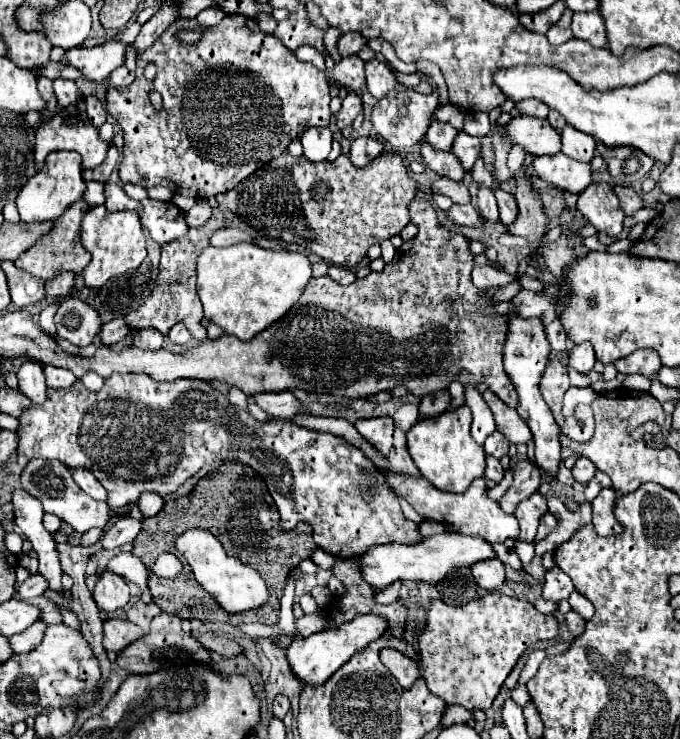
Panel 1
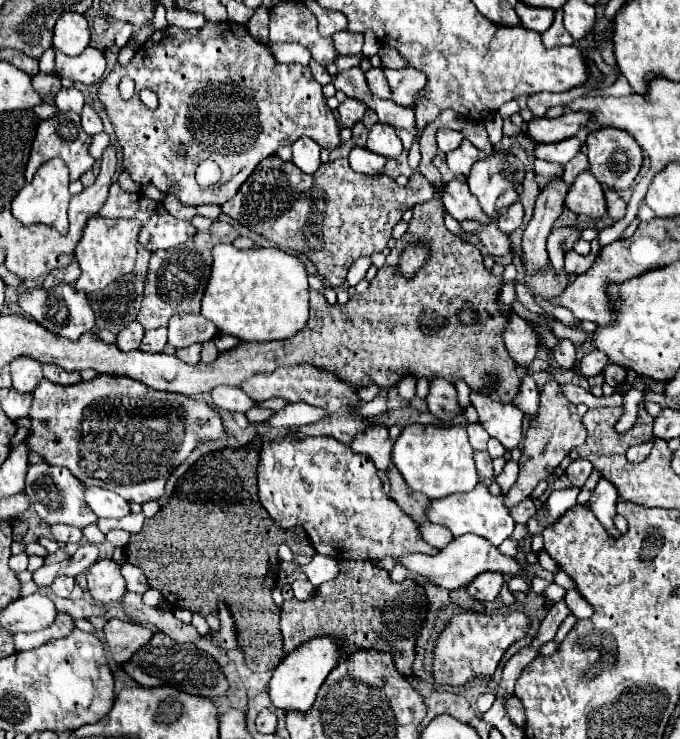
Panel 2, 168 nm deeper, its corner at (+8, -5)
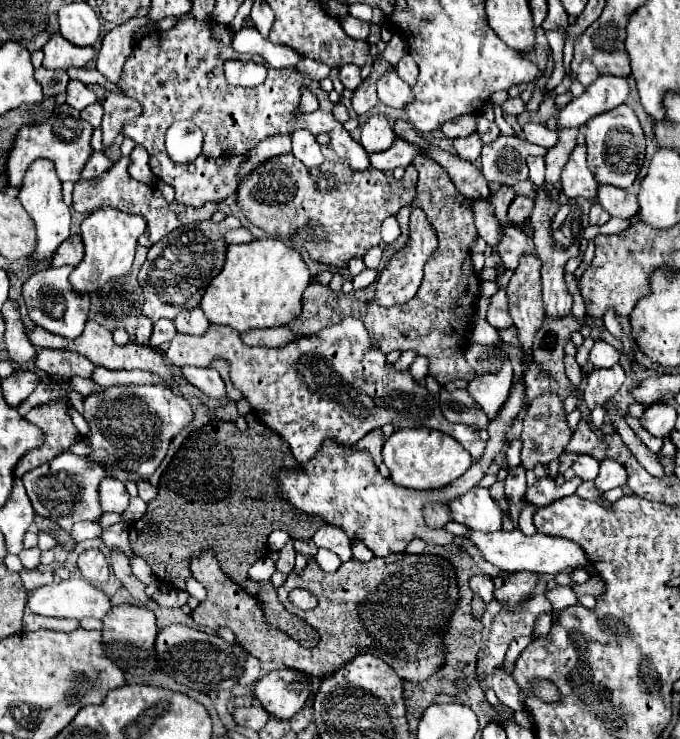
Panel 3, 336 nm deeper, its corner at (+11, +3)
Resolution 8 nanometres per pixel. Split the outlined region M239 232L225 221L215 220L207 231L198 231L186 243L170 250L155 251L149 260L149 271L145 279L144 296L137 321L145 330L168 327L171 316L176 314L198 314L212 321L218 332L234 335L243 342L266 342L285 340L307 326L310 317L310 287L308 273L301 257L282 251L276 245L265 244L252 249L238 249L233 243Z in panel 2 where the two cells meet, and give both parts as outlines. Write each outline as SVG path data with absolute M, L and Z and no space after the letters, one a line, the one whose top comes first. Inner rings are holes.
M215 220L210 229L198 231L186 243L181 243L170 250L155 251L149 260L141 310L136 319L141 326L145 330L168 327L168 321L173 315L200 313L201 300L211 275L212 250L216 245L233 244L239 236L238 230L233 225Z
M220 244L212 250L212 268L207 288L201 300L200 312L218 327L218 332L234 335L243 342L285 340L307 326L310 317L310 287L308 273L301 257L282 251L276 245L265 244L252 249L238 249L233 244Z

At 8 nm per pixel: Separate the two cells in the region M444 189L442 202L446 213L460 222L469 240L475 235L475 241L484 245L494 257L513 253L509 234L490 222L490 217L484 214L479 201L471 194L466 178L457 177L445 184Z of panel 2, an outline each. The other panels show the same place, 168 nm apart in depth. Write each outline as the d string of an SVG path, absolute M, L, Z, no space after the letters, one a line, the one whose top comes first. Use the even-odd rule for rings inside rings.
M457 177L445 184L442 192L442 202L446 213L458 222L464 220L477 220L478 223L487 224L490 217L484 214L479 201L471 194L466 178Z
M464 220L460 222L461 227L466 232L468 239L475 235L475 241L480 242L487 248L490 255L505 256L513 253L512 241L508 233L503 233L497 227L496 223L488 222L487 224L478 223L477 220Z

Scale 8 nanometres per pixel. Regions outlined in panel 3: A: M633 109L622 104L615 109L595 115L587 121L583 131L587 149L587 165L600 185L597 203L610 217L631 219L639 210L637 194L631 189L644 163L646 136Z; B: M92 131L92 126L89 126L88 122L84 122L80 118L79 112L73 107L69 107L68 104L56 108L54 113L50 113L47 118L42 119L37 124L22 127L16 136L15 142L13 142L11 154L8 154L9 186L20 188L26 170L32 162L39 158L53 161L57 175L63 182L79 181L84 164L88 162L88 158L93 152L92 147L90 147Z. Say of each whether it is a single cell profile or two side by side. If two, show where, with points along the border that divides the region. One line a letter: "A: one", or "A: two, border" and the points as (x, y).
A: two, border (600, 185), (614, 184), (621, 188), (628, 187), (630, 189)
B: one

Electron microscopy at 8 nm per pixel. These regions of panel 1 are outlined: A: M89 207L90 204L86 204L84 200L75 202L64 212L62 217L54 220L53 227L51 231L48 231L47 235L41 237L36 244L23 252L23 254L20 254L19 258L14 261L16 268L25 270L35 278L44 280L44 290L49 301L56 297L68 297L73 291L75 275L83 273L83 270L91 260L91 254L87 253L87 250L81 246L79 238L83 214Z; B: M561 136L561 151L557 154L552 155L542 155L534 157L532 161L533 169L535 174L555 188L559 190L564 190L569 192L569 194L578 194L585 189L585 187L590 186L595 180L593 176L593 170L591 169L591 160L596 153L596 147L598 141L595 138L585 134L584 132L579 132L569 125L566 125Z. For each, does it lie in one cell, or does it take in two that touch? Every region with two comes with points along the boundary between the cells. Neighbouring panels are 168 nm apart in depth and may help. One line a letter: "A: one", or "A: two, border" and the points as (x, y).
A: two, border (74, 275), (69, 271), (61, 272), (44, 282)
B: two, border (560, 152), (562, 151), (573, 159), (588, 163)

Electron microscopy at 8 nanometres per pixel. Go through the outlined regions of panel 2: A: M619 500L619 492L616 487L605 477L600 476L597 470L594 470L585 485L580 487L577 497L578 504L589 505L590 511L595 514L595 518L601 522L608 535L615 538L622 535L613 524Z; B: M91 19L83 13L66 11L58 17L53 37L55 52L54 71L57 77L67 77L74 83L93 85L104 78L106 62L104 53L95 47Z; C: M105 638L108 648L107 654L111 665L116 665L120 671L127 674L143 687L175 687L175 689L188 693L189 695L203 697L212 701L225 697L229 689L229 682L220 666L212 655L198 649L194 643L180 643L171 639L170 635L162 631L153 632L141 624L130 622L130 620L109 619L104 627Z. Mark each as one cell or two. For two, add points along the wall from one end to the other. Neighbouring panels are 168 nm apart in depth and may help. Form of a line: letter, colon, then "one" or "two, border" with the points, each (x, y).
A: two, border (600, 476), (591, 491), (587, 501), (588, 504)
B: two, border (93, 44), (88, 45), (75, 56), (70, 56), (58, 49), (54, 50)
C: two, border (154, 632), (150, 639), (126, 663), (119, 667)

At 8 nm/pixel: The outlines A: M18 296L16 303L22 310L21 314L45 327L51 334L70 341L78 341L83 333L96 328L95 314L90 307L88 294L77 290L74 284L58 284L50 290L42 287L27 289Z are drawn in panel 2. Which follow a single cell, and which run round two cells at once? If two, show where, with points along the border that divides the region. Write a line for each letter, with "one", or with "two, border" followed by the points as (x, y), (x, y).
A: one

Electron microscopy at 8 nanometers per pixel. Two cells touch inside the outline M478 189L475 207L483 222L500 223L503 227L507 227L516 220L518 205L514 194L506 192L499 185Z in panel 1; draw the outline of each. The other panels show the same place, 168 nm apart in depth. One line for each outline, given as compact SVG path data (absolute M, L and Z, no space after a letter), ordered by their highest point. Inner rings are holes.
M497 185L494 189L494 196L497 201L499 211L499 223L503 227L509 226L518 216L518 205L514 194L506 192Z
M495 186L491 188L479 187L478 189L475 207L480 213L481 220L488 224L499 223L498 205L494 196Z

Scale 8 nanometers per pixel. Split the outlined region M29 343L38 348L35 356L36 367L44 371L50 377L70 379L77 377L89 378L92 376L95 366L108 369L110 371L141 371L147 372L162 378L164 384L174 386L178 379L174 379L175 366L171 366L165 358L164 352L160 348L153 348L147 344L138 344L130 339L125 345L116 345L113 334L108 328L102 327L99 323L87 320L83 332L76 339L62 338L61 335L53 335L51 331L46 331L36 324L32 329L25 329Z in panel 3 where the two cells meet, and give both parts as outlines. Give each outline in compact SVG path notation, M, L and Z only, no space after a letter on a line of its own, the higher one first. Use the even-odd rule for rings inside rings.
M87 320L83 332L76 339L66 339L62 338L61 335L53 335L51 331L46 331L36 324L32 329L25 329L25 334L29 343L32 343L32 345L35 345L38 349L73 351L76 354L83 355L84 358L91 361L95 366L100 366L110 371L138 370L147 372L147 374L162 378L166 386L174 386L178 382L177 378L174 379L174 372L176 372L177 375L175 366L171 366L171 364L167 362L167 358L165 358L165 354L160 348L153 348L147 344L138 344L133 342L132 339L125 345L116 345L114 339L112 339L112 332L92 320Z
M41 348L35 360L35 366L46 375L62 379L89 378L95 369L95 364L73 351Z

